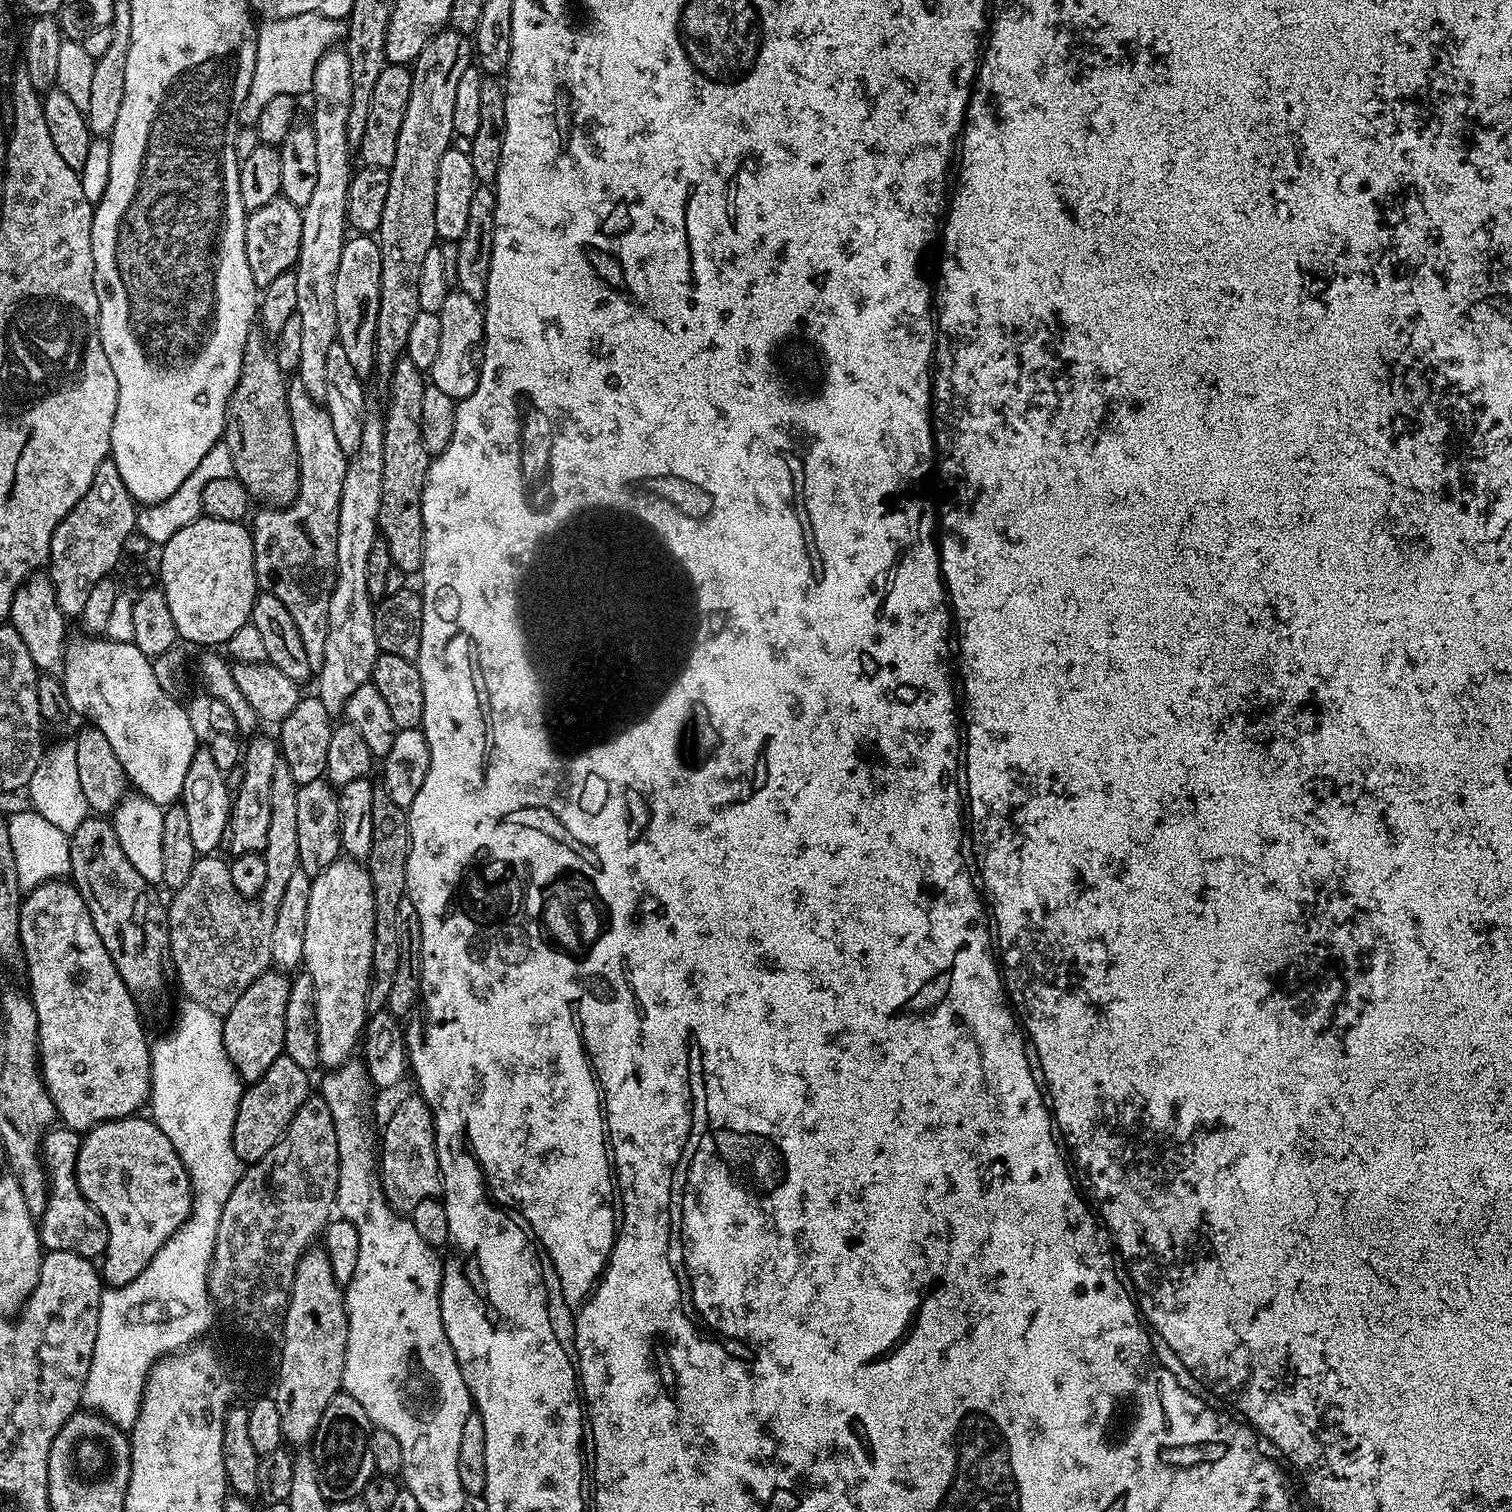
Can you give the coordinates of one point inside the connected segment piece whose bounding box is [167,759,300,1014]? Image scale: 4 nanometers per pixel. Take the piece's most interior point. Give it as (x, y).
(219, 941)

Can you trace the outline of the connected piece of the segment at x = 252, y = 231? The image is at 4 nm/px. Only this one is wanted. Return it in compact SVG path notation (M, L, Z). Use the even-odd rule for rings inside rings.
M282 195L266 202L266 206L258 206L258 210L247 213L244 221L246 262L250 262L250 274L257 289L263 290L266 286L270 286L270 282L274 282L274 278L278 278L278 274L295 269L302 242L303 217L303 211Z

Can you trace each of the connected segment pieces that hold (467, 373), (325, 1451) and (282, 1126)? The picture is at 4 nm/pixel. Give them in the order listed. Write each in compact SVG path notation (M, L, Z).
M452 290L443 300L438 314L441 323L441 343L438 345L437 357L434 358L428 378L438 390L459 402L466 400L477 390L480 377L478 347L484 338L483 307L465 292Z
M341 1390L334 1394L334 1398L330 1398L326 1410L322 1410L322 1418L310 1445L318 1470L318 1487L322 1490L322 1498L332 1504L355 1500L363 1493L366 1482L377 1475L374 1454L370 1454L373 1427L366 1410L362 1410L362 1406L358 1406L358 1402L354 1402L348 1392Z
M282 1054L274 1058L274 1062L270 1062L270 1070L266 1070L262 1078L251 1081L245 1087L238 1114L234 1118L232 1135L234 1154L238 1154L241 1164L247 1166L258 1162L280 1141L294 1114L298 1114L298 1106L302 1106L302 1102L306 1102L310 1095L308 1076L309 1069L298 1066L294 1058Z

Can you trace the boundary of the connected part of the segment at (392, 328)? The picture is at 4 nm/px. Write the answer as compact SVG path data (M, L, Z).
M445 30L433 36L426 46L418 54L418 58L411 65L412 89L410 90L410 102L406 102L406 114L402 118L402 130L398 130L398 154L394 154L392 167L388 169L390 174L390 191L386 193L386 206L382 210L382 222L378 233L378 243L382 254L382 282L380 283L380 309L378 310L378 326L376 327L376 363L374 365L375 375L381 376L384 382L391 381L392 371L397 362L405 355L410 338L410 326L414 326L414 318L418 318L420 303L418 302L418 278L422 278L422 261L426 258L426 250L437 247L438 237L434 226L434 194L436 193L436 179L438 178L438 158L446 154L446 150L454 144L454 98L458 94L458 82L462 74L470 67L474 60L474 44L465 33Z

